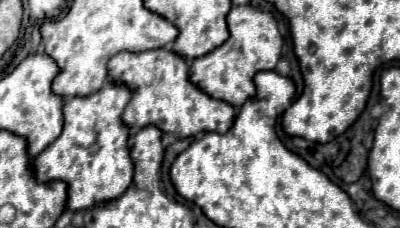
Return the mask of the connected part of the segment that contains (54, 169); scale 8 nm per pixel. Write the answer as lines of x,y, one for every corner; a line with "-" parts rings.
106,81
104,87
92,95
66,99
62,135
34,159
38,181
60,179
68,183
66,209
80,211
100,201
112,201
112,197
120,197
132,183
134,163
128,151
130,127
122,123
122,113
130,99
132,89
114,81

